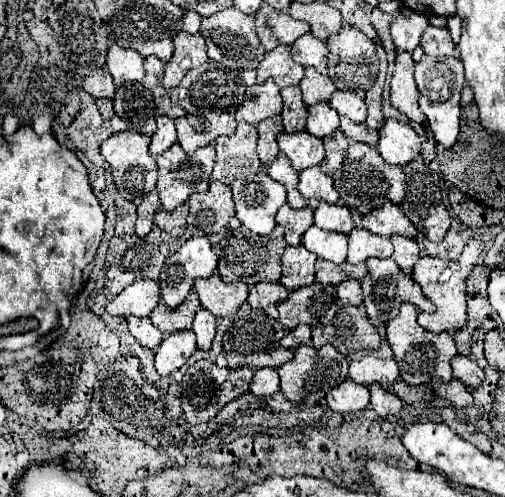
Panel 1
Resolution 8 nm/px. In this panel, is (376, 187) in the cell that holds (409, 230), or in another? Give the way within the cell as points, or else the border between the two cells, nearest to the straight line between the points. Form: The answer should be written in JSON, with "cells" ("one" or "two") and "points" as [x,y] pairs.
{"cells":"two","points":[[357,219],[359,215],[380,209],[388,202],[393,202],[397,207],[401,207]]}

